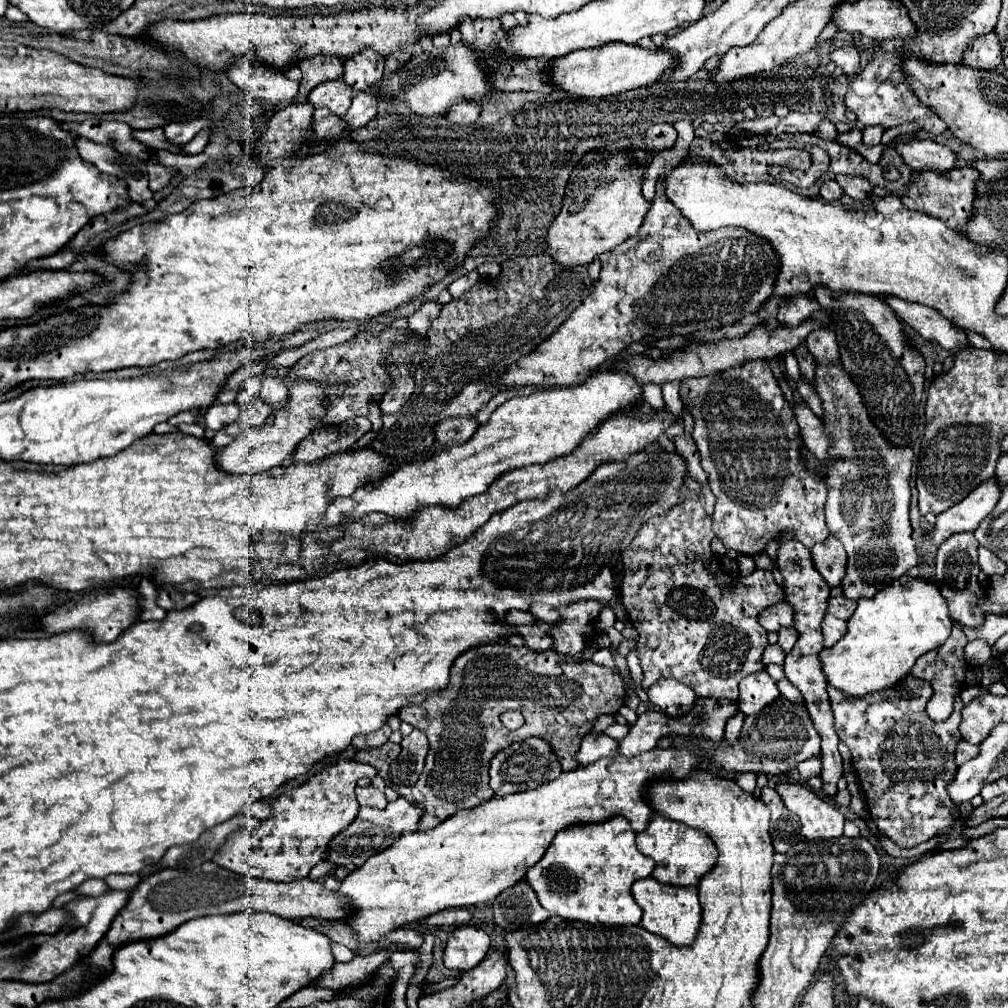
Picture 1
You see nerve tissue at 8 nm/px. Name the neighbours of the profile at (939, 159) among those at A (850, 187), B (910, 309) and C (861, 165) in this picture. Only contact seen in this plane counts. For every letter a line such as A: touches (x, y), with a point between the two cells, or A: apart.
A: apart
B: apart
C: touches (904, 161)

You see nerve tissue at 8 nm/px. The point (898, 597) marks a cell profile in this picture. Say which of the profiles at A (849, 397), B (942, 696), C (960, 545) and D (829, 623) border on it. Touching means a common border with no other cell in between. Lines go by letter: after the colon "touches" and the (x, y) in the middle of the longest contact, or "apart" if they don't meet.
A: touches (883, 589)
B: touches (932, 650)
C: touches (946, 600)
D: touches (840, 638)

